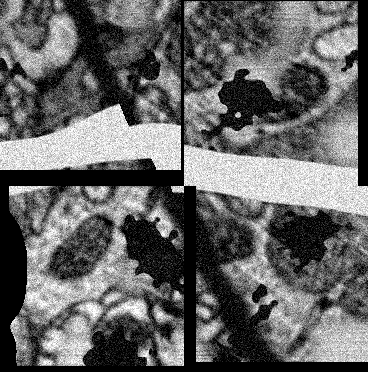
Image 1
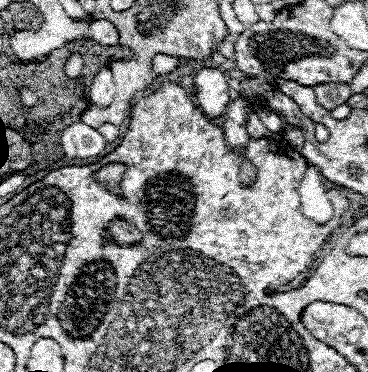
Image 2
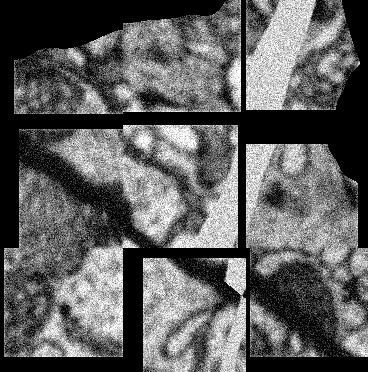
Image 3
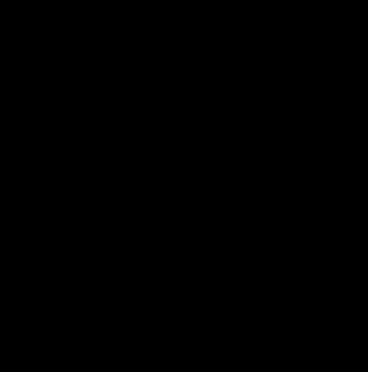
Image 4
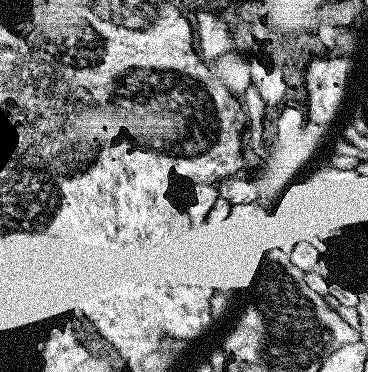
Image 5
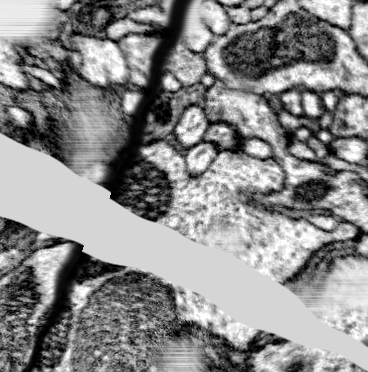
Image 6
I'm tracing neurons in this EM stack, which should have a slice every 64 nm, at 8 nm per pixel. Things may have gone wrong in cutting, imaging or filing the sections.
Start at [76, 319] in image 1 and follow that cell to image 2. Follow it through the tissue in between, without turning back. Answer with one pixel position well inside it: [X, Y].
[243, 6]

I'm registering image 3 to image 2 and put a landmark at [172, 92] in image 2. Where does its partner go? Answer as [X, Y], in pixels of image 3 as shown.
[189, 207]

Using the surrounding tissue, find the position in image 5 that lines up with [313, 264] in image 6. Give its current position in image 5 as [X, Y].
[98, 352]

